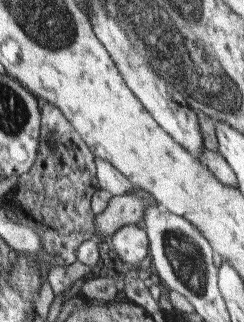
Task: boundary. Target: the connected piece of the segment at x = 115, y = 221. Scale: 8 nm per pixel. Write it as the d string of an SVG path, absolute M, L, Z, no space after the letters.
M137 188L133 194L111 196L108 207L101 214L96 214L96 234L94 236L100 239L101 236L112 235L123 226L141 222L148 204L159 206L155 198L143 188Z

